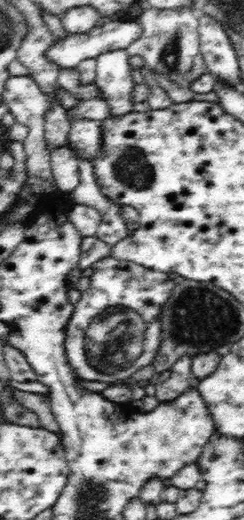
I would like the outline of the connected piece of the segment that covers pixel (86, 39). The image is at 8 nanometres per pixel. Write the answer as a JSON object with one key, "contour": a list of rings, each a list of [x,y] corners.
{"contour":[[[108,20],[102,26],[95,26],[87,33],[69,34],[47,47],[47,58],[62,68],[76,68],[85,59],[96,58],[102,53],[125,50],[135,39],[141,37],[141,24],[133,20]]]}

